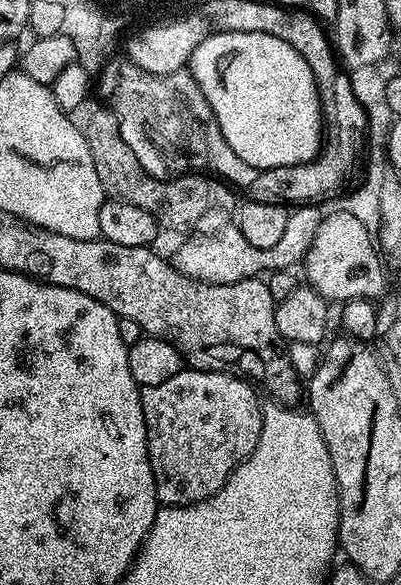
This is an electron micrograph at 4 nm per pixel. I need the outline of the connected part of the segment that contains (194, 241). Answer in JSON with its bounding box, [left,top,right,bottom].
[172,205,323,285]

